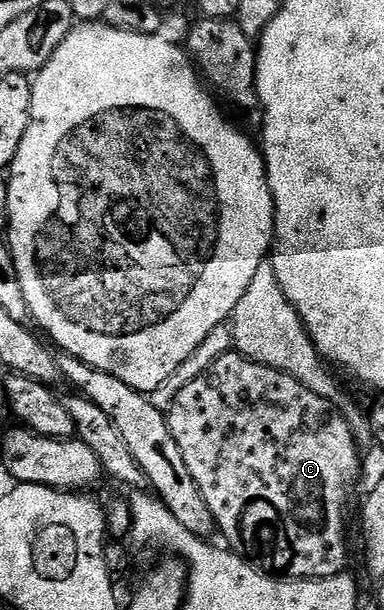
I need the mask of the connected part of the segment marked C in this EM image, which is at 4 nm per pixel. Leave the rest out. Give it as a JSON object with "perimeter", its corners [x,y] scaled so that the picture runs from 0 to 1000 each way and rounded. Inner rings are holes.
{"perimeter":[[[620,579],[578,582],[529,615],[482,631],[461,644],[448,667],[430,675],[438,700],[461,723],[464,734],[471,736],[492,777],[560,849],[568,875],[576,874],[591,882],[586,890],[599,902],[672,930],[677,936],[750,949],[844,949],[880,943],[901,931],[893,930],[904,923],[904,910],[893,905],[893,836],[904,831],[914,797],[935,779],[935,733],[924,728],[924,713],[914,708],[893,677],[885,669],[867,667],[857,657],[846,657],[846,651],[826,651],[815,638],[794,638],[784,625],[721,605],[701,605],[690,598],[661,595],[656,589],[641,589]]]}

